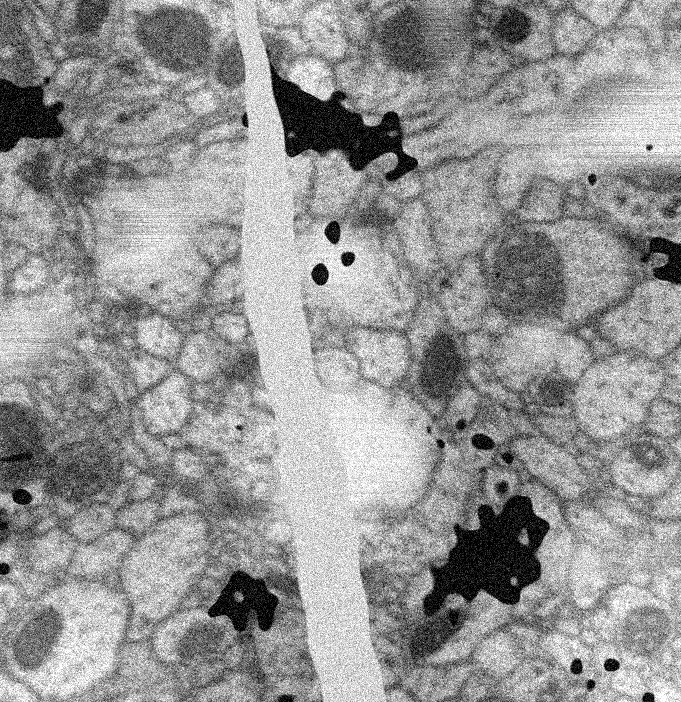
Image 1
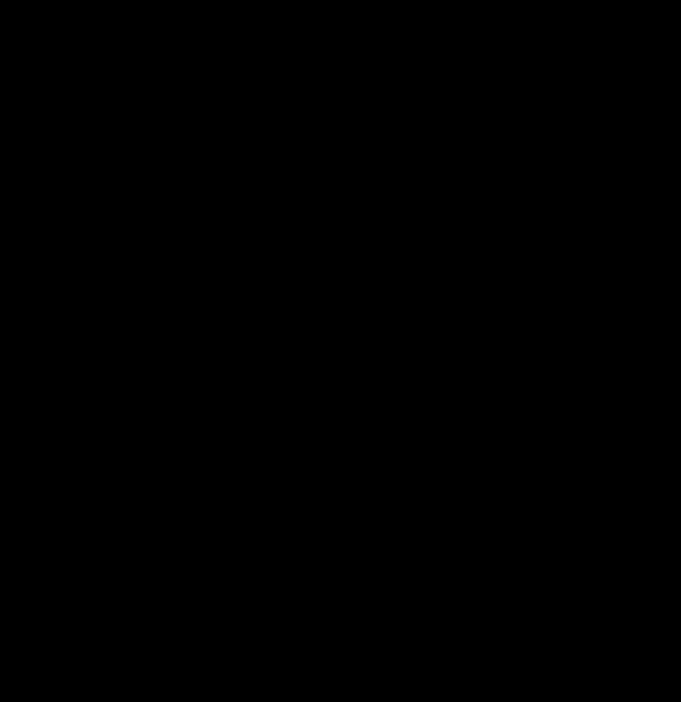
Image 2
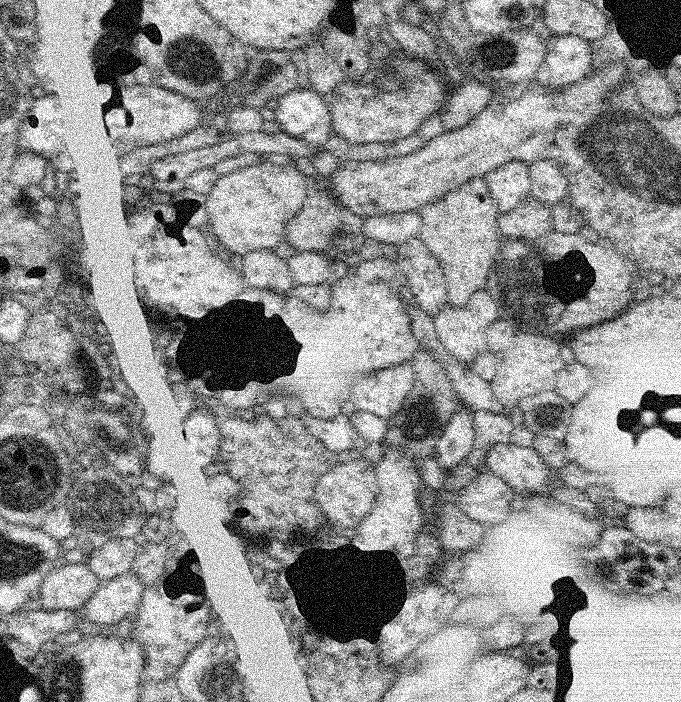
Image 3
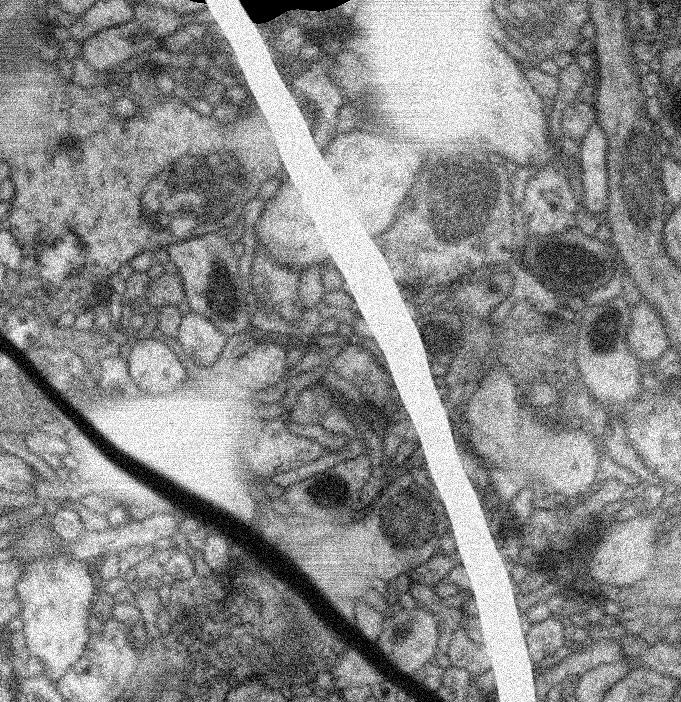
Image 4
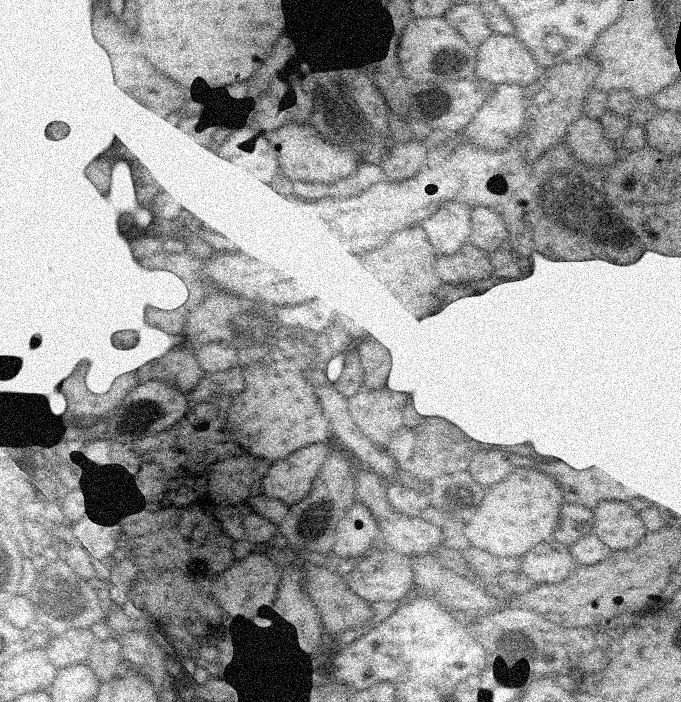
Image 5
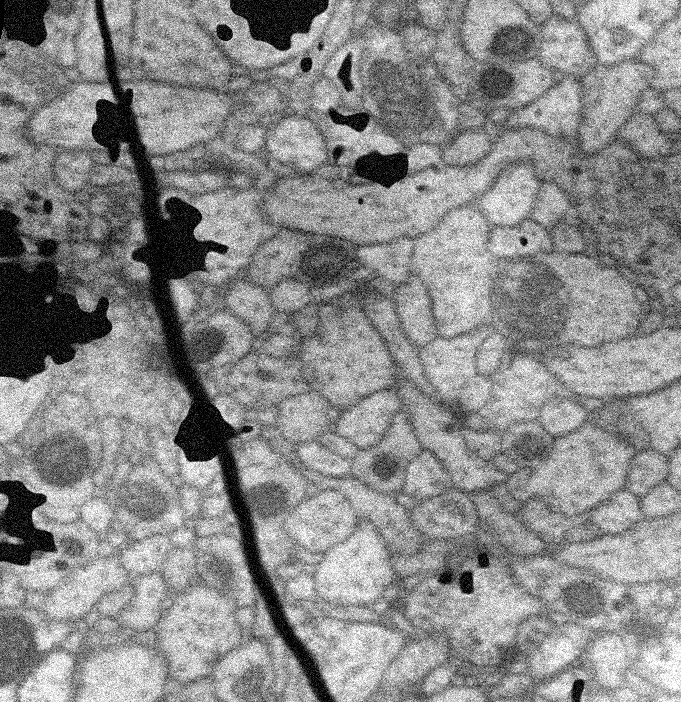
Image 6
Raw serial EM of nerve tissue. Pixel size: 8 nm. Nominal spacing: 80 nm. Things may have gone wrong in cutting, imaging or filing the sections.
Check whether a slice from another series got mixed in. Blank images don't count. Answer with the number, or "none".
4

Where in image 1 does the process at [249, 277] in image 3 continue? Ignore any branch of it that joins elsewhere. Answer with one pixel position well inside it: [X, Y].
[221, 243]

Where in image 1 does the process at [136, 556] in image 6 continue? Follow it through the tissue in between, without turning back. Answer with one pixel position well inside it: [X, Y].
[91, 523]

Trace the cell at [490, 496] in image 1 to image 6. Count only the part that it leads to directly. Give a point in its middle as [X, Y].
[452, 516]

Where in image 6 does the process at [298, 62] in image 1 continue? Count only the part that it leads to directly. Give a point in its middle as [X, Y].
[293, 141]

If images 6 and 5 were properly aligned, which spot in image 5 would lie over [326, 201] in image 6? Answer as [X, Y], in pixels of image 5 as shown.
[246, 269]

